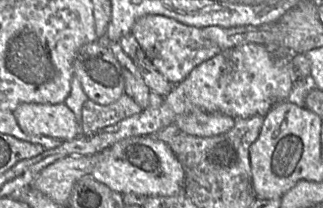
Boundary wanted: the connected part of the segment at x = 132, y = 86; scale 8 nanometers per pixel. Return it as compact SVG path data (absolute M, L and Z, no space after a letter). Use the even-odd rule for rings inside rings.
M102 37L99 40L111 49L122 68L125 79L125 94L134 99L142 109L148 108L151 90L142 77L134 60L124 52L120 41L110 41L107 40L107 37Z

